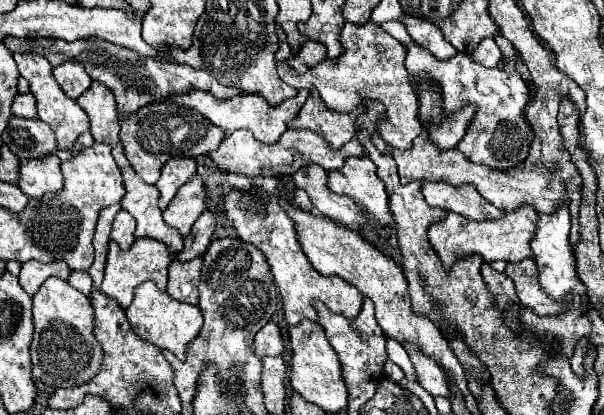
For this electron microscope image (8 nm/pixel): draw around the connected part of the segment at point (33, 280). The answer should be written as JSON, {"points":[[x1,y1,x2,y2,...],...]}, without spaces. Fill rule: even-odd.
{"points":[[26,261,22,263,22,271,18,275,20,279,20,287,28,293,28,295,34,295,40,285,48,279,48,277,60,277,60,279,68,279,70,277,70,269,66,263,58,261,58,263,40,263,40,261]]}

